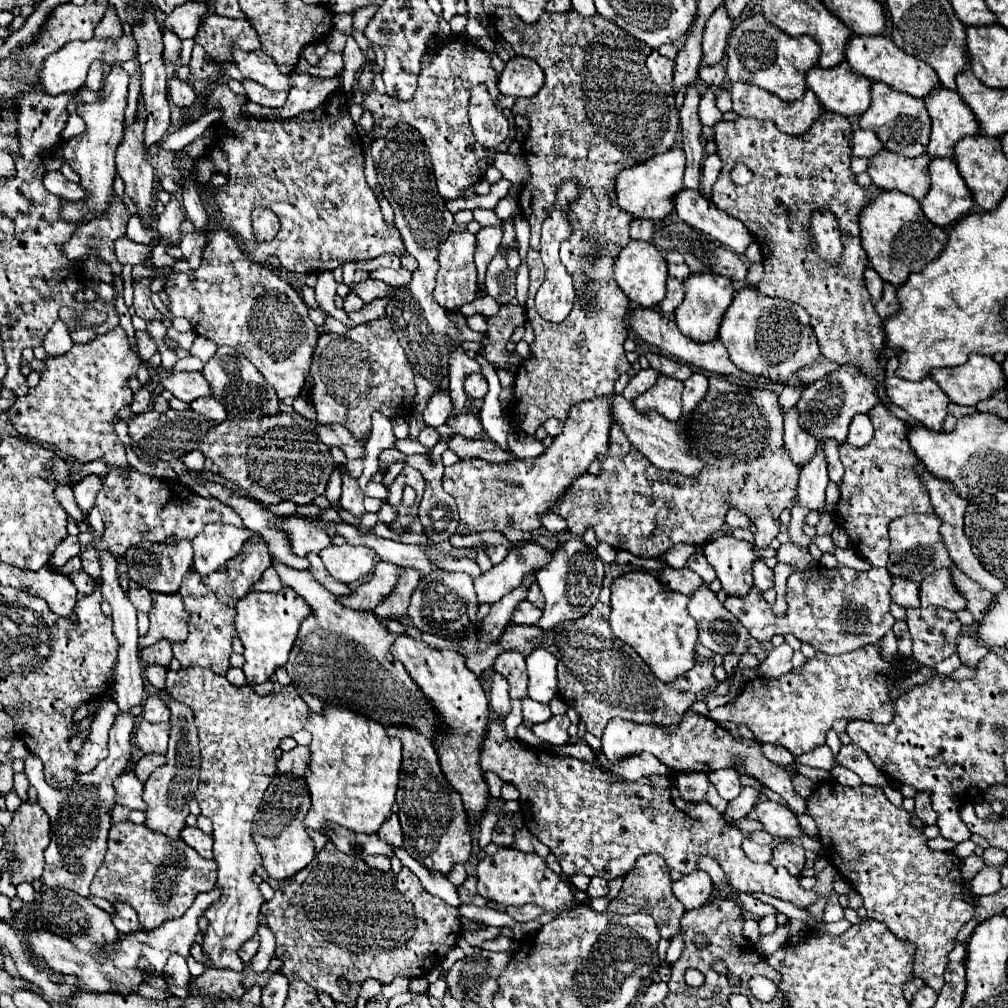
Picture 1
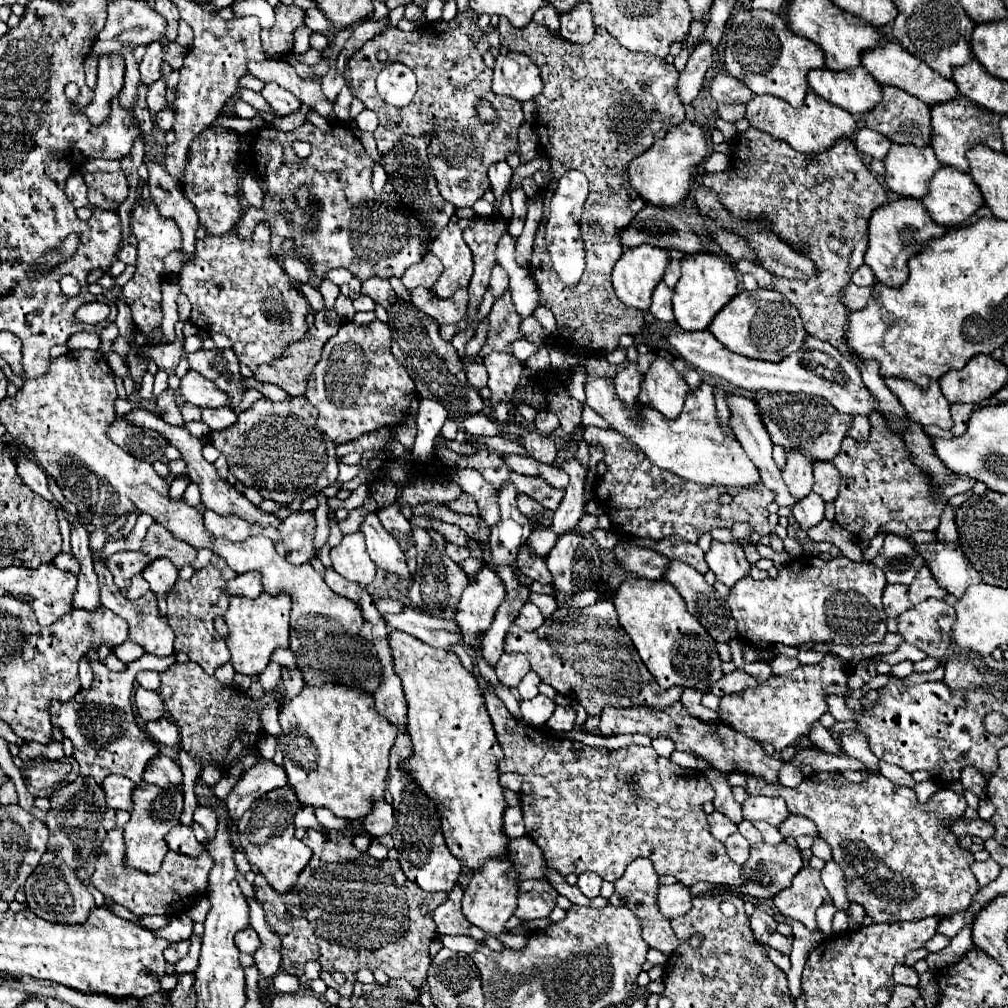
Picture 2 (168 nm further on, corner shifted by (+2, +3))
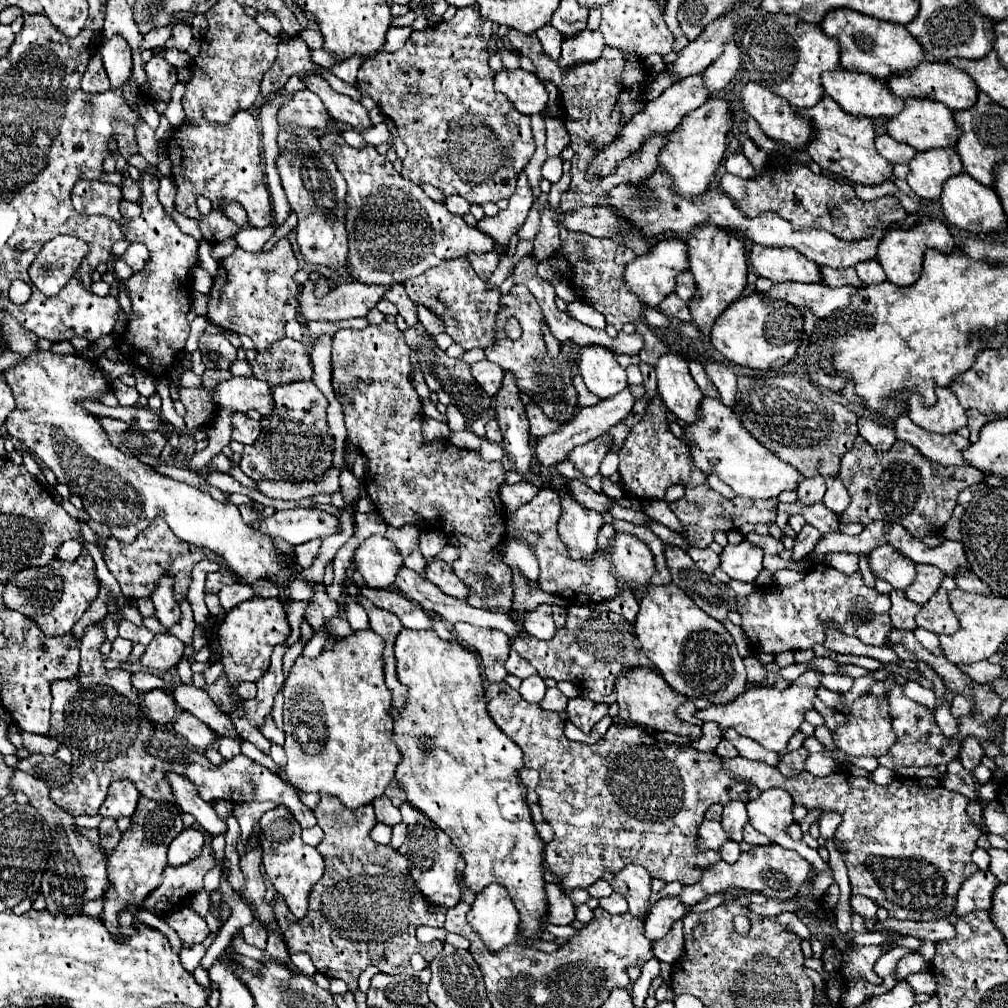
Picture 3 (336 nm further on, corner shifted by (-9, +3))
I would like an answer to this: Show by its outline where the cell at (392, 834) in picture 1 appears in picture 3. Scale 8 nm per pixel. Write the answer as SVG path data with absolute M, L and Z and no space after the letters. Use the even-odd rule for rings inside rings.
M386 795L374 799L372 805L374 805L374 811L376 811L376 819L378 819L378 823L384 823L384 825L394 827L394 825L398 825L398 823L402 821L402 817L400 817L400 809L394 807Z

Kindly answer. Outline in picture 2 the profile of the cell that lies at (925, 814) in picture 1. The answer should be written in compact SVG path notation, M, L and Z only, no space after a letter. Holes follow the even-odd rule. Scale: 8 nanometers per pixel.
M932 779L925 781L925 783L915 783L915 793L917 793L917 799L919 801L931 799L935 791L937 791L937 785L933 783Z

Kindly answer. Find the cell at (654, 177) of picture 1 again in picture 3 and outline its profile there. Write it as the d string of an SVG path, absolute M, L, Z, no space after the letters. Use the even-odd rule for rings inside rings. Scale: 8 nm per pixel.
M708 99L708 103L690 111L682 119L682 123L672 131L672 135L668 135L668 143L658 155L660 171L672 177L672 193L684 199L694 199L710 189L726 151L726 135L730 127L732 111L722 99Z

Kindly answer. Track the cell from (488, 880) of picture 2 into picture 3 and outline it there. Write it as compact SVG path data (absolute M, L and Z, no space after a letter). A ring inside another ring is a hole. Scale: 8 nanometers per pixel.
M492 883L476 895L468 921L492 951L500 951L516 941L520 913L516 911L506 887Z

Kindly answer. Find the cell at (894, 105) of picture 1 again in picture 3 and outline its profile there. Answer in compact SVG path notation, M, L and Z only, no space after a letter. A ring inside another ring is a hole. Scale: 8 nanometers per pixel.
M908 97L904 101L904 109L886 123L886 131L892 139L910 145L916 151L928 151L928 149L938 149L938 147L954 147L956 139L960 137L960 129L954 123L952 111L948 107L944 107L942 103L920 99L920 97Z

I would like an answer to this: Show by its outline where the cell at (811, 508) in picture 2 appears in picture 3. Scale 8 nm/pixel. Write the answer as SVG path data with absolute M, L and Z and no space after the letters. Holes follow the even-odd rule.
M808 523L802 527L802 531L798 533L798 537L796 537L796 543L794 543L794 561L798 561L798 559L804 559L808 553L812 553L814 551L814 547L816 547L816 543L822 539L822 533L820 531L816 531L816 527L810 527Z

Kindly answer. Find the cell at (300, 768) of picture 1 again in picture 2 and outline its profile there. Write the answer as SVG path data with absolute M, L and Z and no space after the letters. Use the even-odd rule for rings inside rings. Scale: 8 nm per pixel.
M261 759L261 763L253 769L249 769L227 795L225 807L227 807L229 821L237 823L255 799L259 799L261 795L265 795L271 789L285 787L285 785L287 783L285 783L283 767L277 767L269 759Z

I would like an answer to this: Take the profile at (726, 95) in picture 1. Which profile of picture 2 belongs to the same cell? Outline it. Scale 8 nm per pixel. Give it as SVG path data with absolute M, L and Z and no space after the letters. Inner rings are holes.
M719 105L719 115L723 121L737 123L745 117L745 105Z

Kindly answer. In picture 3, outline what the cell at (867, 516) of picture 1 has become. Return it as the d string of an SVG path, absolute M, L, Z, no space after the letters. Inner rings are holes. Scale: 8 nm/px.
M858 435L854 447L840 461L838 477L852 497L850 505L840 515L842 523L868 525L882 519L900 523L916 539L922 539L928 533L938 533L952 517L952 511L958 505L958 495L972 485L980 485L986 475L970 465L942 467L932 463L910 443L896 441L888 451L876 451Z

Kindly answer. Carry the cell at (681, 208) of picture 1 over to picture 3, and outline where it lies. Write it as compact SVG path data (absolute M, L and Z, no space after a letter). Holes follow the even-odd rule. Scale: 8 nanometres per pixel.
M752 245L748 257L756 273L760 277L770 279L772 283L782 283L782 281L820 283L820 267L808 261L798 251Z

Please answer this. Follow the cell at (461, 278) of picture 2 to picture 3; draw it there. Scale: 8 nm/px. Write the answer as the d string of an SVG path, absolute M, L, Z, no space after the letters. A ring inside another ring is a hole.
M488 251L488 253L470 253L468 261L470 261L472 269L476 271L476 275L486 281L492 275L492 271L496 269L496 265L498 265L498 255L494 255L494 251Z

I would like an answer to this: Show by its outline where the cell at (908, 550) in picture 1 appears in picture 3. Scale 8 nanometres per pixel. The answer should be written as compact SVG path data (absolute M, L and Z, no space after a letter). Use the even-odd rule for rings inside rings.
M890 543L870 553L870 567L876 577L888 581L894 589L906 589L916 579L916 563Z

